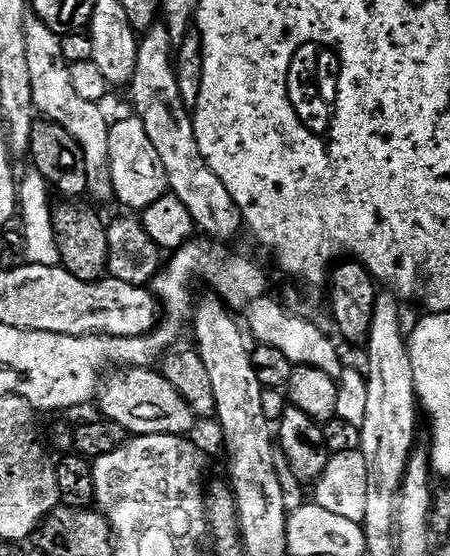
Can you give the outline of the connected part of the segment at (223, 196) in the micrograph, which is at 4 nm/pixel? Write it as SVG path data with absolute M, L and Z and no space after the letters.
M162 22L152 23L142 33L138 43L137 66L129 83L134 115L145 126L145 134L149 134L149 142L153 142L153 147L157 149L161 163L165 166L170 195L185 202L185 210L189 210L196 229L204 237L223 242L219 240L237 235L239 228L241 232L244 227L243 215L233 202L229 190L225 190L225 182L213 174L207 165L207 159L201 154L201 146L197 146L195 121L181 98L181 90L177 90L173 45L167 25Z

